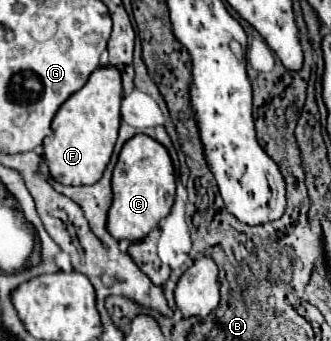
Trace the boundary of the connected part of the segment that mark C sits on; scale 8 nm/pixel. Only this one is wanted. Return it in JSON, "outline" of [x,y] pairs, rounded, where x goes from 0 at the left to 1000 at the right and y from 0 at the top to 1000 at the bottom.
{"outline":[[[405,399],[375,422],[338,504],[338,598],[320,639],[320,674],[356,710],[429,710],[477,669],[477,651],[514,628],[526,563],[526,487],[502,434],[453,399]]]}

